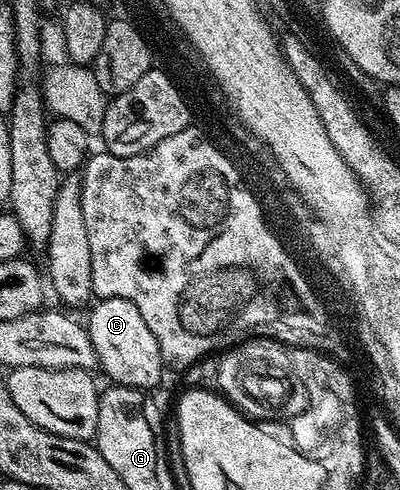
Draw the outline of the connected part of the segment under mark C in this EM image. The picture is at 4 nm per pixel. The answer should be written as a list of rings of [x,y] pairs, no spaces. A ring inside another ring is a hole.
[[[110,297],[100,298],[96,304],[88,310],[90,313],[87,328],[91,347],[95,347],[100,372],[105,372],[110,377],[108,380],[114,385],[153,391],[153,388],[161,381],[163,362],[159,343],[155,343],[155,335],[151,335],[143,315],[139,315],[139,307],[135,307],[135,303],[127,299],[111,299]]]

